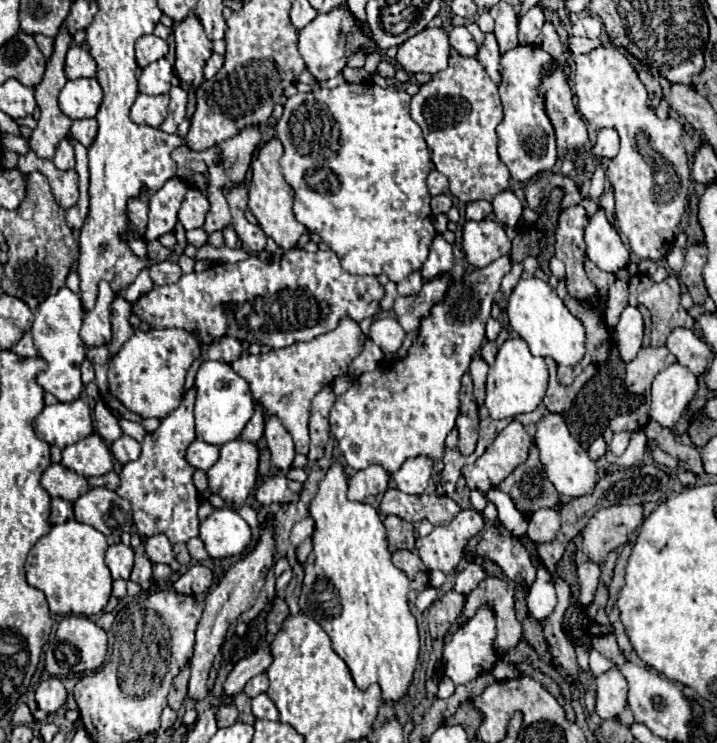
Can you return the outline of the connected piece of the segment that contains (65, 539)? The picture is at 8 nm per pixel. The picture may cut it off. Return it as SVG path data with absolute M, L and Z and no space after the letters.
M68 520L64 524L52 526L52 530L42 536L28 552L26 580L46 594L52 614L98 614L108 604L108 598L112 594L112 576L104 562L106 548L108 544L104 534L88 524Z

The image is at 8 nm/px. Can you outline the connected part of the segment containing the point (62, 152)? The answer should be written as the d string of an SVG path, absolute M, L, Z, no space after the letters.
M62 140L58 144L58 150L56 150L56 156L52 160L56 164L58 170L70 170L74 168L76 160L74 160L74 148L68 144L68 140Z

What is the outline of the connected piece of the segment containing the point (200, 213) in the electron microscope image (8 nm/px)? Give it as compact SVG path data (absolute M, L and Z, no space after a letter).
M190 188L182 200L182 206L178 210L178 220L182 222L182 226L186 230L192 230L192 228L202 228L204 224L204 218L210 210L210 202L208 198L196 190L196 188Z

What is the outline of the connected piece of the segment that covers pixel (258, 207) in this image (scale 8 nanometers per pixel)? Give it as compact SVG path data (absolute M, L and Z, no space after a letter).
M272 138L258 148L256 158L252 160L252 180L248 184L248 208L258 218L266 236L274 238L274 242L282 250L290 250L296 246L298 238L306 232L306 228L300 222L296 222L292 214L294 190L290 188L290 184L284 180L280 172L280 164L278 164L280 156L282 156L282 144L278 138Z

